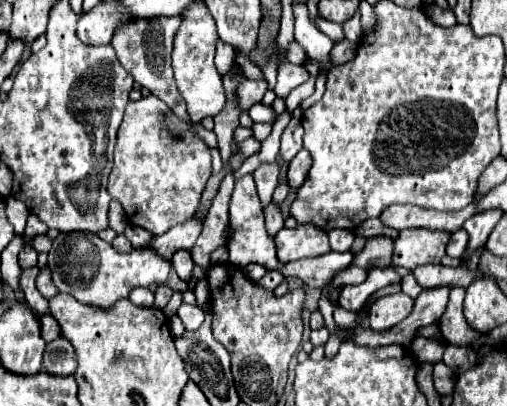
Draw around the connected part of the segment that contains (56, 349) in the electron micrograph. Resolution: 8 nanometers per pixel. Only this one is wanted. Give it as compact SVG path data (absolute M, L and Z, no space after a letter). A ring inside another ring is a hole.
M58 337L50 343L46 343L46 353L42 357L42 371L50 375L72 375L76 369L76 357L70 341L64 337Z

